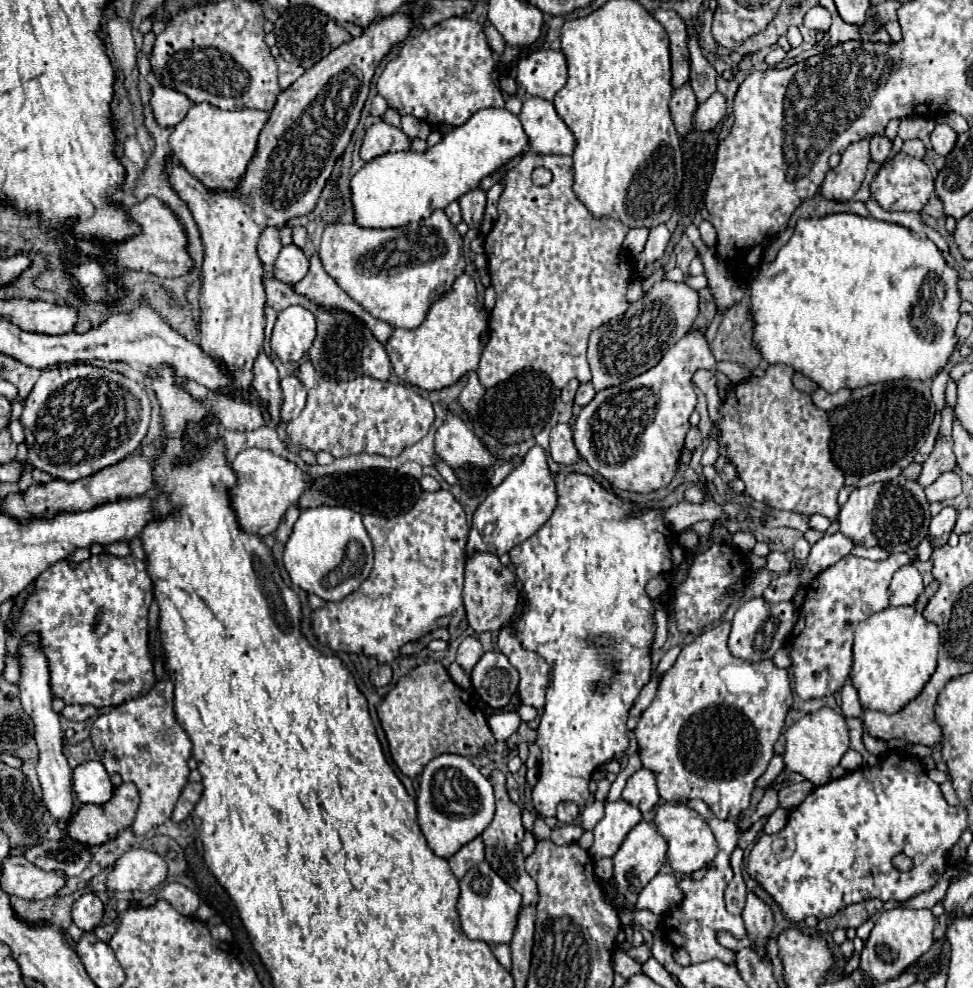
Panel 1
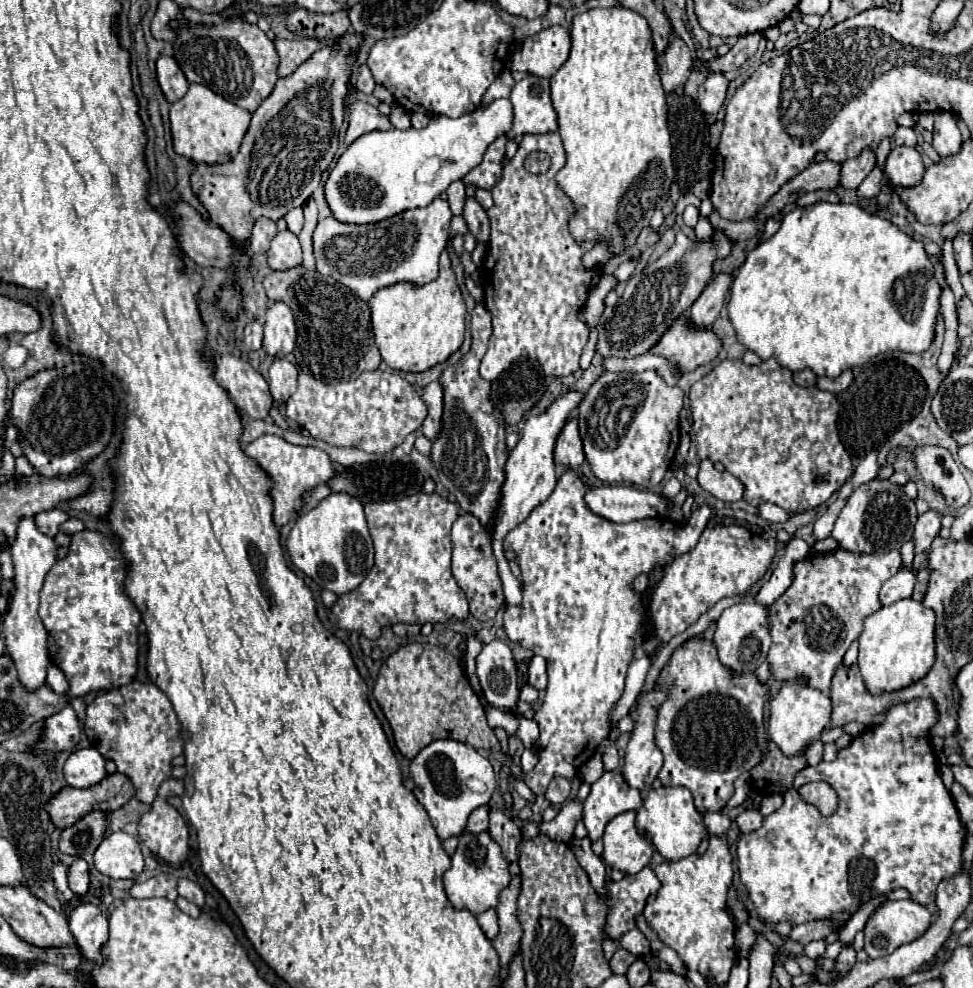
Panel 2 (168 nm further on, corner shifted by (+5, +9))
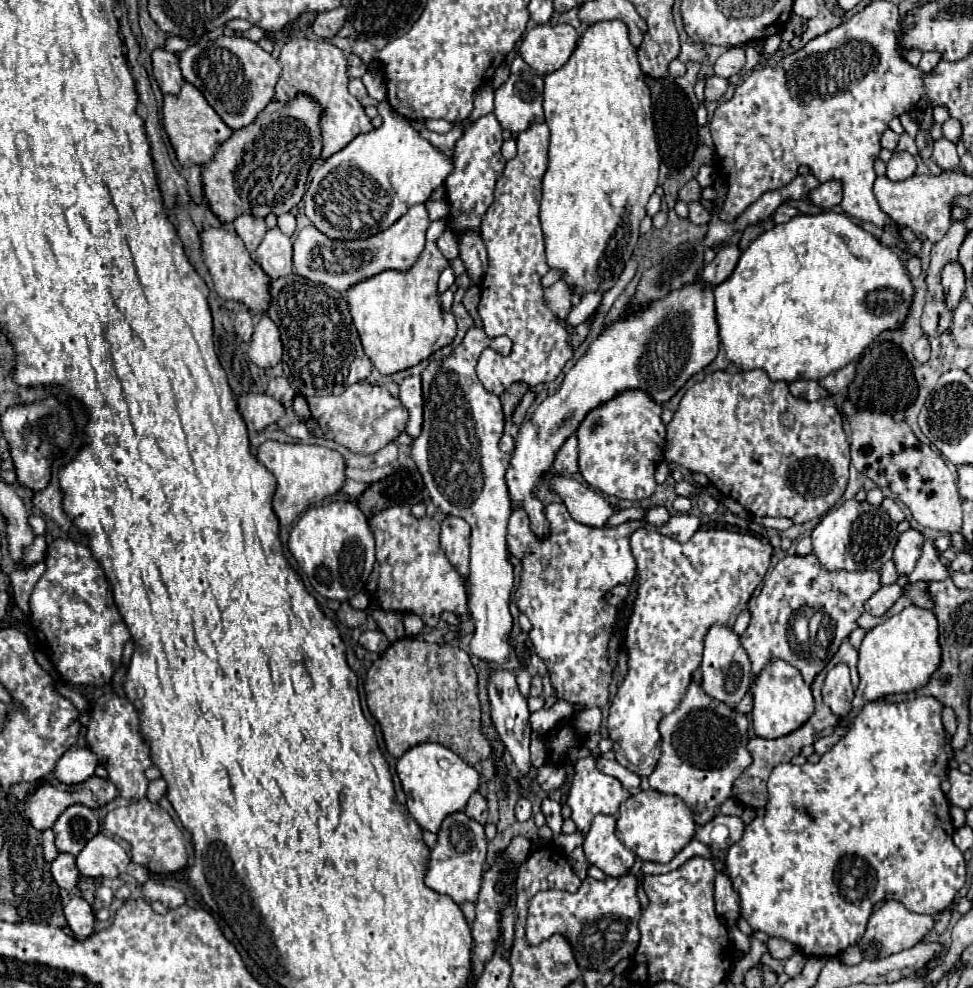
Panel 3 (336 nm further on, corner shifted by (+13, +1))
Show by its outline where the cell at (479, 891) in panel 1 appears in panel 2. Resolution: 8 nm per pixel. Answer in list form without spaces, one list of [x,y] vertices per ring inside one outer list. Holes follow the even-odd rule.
[[[487,832],[483,834],[461,834],[459,846],[451,858],[451,868],[443,876],[443,886],[447,898],[455,910],[469,910],[479,916],[487,910],[495,910],[499,904],[499,894],[511,882],[511,874],[507,874],[507,864],[503,862],[499,846],[491,840]]]

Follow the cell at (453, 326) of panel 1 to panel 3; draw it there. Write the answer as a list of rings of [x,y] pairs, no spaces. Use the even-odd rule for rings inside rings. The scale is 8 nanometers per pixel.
[[[445,219],[431,222],[426,233],[425,250],[411,270],[383,270],[383,274],[375,274],[347,290],[349,312],[363,350],[381,374],[395,374],[411,368],[429,358],[435,350],[451,344],[455,338],[455,318],[437,302],[437,278],[449,266],[449,260],[441,256],[436,244],[445,229]]]

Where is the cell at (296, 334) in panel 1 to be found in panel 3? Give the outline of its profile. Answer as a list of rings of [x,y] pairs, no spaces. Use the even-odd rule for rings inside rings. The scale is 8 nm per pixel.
[[[263,314],[253,330],[249,358],[253,364],[261,368],[273,368],[281,362],[281,356],[283,356],[283,348],[279,340],[279,328],[267,314]]]

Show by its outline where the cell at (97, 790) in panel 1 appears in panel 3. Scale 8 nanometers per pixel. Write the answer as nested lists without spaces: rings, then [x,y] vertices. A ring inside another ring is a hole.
[[[73,746],[69,748],[57,762],[55,766],[55,776],[63,784],[77,784],[93,776],[97,768],[97,758],[89,748],[79,748]]]

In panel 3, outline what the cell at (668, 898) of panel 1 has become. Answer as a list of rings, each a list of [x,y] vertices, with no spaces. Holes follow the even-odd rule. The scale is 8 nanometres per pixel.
[[[633,874],[621,878],[595,880],[587,876],[581,888],[571,894],[565,890],[545,890],[531,898],[525,938],[529,946],[551,938],[553,934],[563,934],[573,948],[575,960],[581,970],[607,972],[617,966],[623,958],[631,958],[639,944],[639,916],[641,904],[637,900],[637,878]]]

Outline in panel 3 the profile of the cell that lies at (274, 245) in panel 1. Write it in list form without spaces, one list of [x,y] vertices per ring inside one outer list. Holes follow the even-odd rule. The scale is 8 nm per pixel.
[[[241,214],[239,218],[235,218],[235,222],[231,222],[231,228],[243,240],[243,244],[245,244],[245,248],[249,252],[253,252],[261,244],[261,240],[263,240],[263,236],[267,232],[265,220],[263,218],[255,218],[251,214]]]

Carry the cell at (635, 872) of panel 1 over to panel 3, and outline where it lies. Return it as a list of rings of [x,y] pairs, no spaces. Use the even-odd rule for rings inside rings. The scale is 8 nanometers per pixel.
[[[605,814],[593,818],[583,840],[583,850],[591,864],[613,878],[627,874],[635,862],[635,854],[615,836],[615,818]]]

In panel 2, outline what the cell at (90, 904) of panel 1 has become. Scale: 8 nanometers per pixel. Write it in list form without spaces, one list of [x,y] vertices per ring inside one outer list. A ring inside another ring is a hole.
[[[79,858],[67,872],[69,876],[69,888],[73,890],[75,896],[83,898],[89,890],[89,870],[87,870],[87,862],[83,858]]]

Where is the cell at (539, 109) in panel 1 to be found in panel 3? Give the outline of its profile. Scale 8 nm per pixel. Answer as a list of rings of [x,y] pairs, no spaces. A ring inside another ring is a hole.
[[[525,70],[519,74],[511,74],[505,84],[495,90],[495,118],[505,130],[519,134],[527,130],[533,122],[543,120],[543,78],[537,76],[533,70]]]

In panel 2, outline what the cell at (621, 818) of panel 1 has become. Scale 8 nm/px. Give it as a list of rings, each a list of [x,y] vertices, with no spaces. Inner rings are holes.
[[[605,772],[591,784],[591,794],[583,802],[583,824],[589,832],[589,840],[599,840],[611,818],[639,806],[643,806],[641,792],[631,788],[619,772]]]

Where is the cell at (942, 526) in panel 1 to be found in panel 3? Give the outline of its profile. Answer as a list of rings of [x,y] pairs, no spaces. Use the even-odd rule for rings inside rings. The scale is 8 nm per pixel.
[[[907,530],[899,536],[897,546],[893,550],[893,564],[899,572],[899,576],[909,576],[911,570],[915,568],[919,554],[921,554],[921,546],[923,546],[923,534],[917,530]]]

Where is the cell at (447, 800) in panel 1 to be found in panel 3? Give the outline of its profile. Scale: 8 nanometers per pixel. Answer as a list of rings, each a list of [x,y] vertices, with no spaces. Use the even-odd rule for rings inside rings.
[[[425,742],[407,750],[407,754],[397,760],[397,774],[401,778],[403,792],[407,794],[409,814],[417,820],[421,828],[429,832],[437,832],[447,814],[463,810],[469,796],[479,786],[477,770],[465,764],[449,748],[435,742]]]

